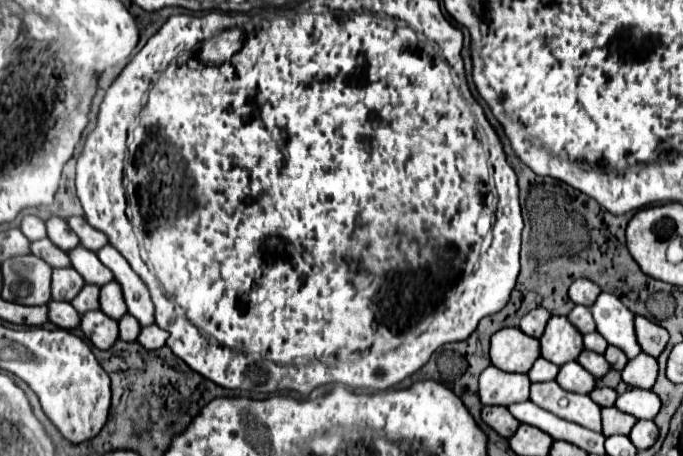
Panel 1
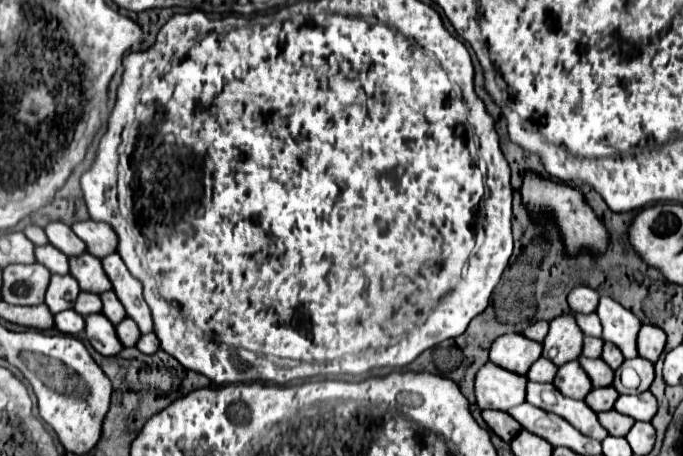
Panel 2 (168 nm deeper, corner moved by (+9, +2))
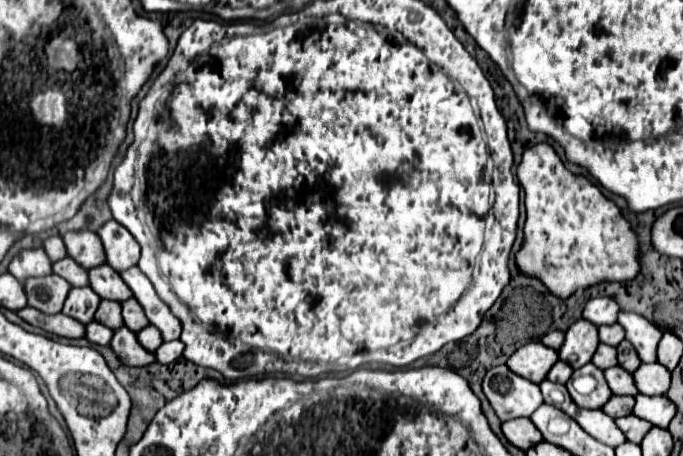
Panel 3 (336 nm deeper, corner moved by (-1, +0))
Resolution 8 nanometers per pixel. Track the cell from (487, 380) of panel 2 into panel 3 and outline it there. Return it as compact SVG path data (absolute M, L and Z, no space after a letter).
M506 365L490 369L482 387L492 409L502 421L530 417L544 403L540 387L520 375L514 375Z

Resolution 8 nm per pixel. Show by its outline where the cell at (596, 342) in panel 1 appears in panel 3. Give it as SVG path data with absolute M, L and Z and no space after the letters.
M600 343L600 345L598 345L598 351L594 353L592 363L594 363L598 369L602 369L602 371L604 371L604 369L610 369L610 367L614 367L614 365L618 365L616 349L610 347L610 345Z

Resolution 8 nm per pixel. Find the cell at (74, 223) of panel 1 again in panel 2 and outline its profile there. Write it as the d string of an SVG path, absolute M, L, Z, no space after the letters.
M88 219L88 221L76 221L70 227L86 243L88 253L96 255L98 259L116 251L116 235L106 223L96 223Z

